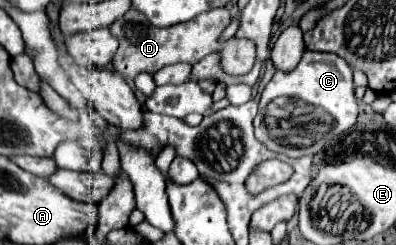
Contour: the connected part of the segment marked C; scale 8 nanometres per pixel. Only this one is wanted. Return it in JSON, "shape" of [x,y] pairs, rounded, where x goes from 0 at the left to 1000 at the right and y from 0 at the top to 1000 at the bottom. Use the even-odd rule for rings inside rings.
{"shape":[[[773,204],[737,294],[697,294],[657,392],[657,441],[641,482],[646,563],[687,620],[758,645],[758,629],[803,629],[828,571],[894,514],[904,416],[894,392],[889,278],[869,237]]]}

